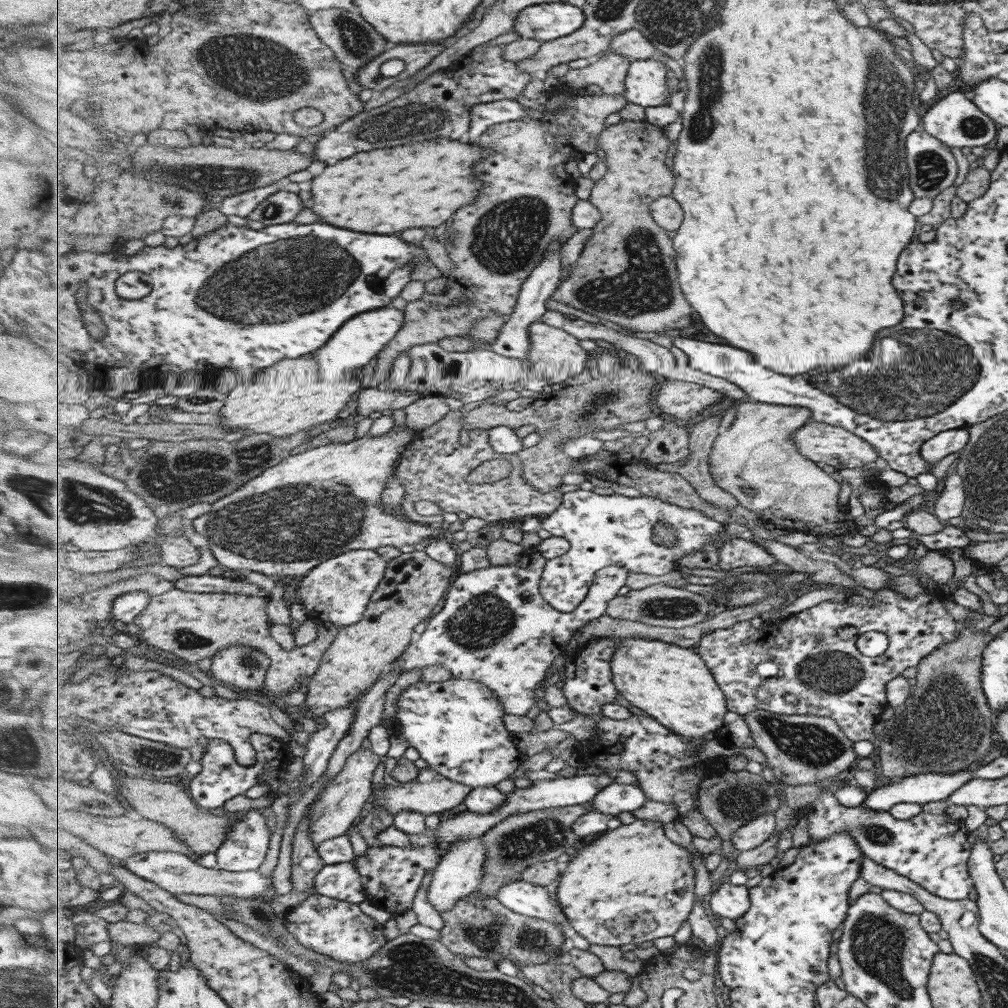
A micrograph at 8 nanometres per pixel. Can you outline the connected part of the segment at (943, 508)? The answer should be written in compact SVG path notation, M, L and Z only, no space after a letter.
M947 474L943 481L943 488L938 492L933 502L933 516L939 520L949 520L954 516L963 515L964 490L962 478L957 474Z

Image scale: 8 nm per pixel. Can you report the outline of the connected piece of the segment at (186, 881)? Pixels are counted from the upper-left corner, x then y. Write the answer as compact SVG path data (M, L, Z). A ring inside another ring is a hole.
M149 852L147 854L135 854L130 856L127 860L124 861L124 866L137 874L140 878L145 878L145 880L157 884L157 886L171 891L173 894L208 894L208 895L217 895L221 898L223 895L231 895L234 897L243 897L243 898L255 898L261 897L262 894L265 894L269 888L273 888L273 882L271 882L272 873L269 877L263 877L261 872L257 871L223 871L217 868L205 868L195 863L191 858L186 857L185 854L179 852Z

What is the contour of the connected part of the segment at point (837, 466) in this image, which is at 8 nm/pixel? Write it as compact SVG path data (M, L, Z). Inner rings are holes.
M813 419L803 425L794 438L796 438L794 440L796 447L803 457L807 457L815 463L830 465L838 472L842 469L859 468L859 466L873 466L873 462L879 458L874 447L859 438L858 435L836 426L815 422Z

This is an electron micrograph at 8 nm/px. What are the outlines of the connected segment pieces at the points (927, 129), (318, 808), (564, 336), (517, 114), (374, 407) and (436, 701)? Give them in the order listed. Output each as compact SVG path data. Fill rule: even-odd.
M954 91L936 101L920 117L920 130L939 140L947 147L984 146L996 138L998 126L983 114L969 99L968 95Z
M361 749L361 751L352 754L345 763L343 770L326 786L326 789L318 796L317 802L313 804L311 812L311 839L315 843L317 850L323 842L346 835L351 829L351 824L355 818L359 818L365 808L365 802L373 794L373 774L376 773L383 756L378 756L371 749Z
M541 321L535 322L530 328L531 332L531 354L529 354L529 363L533 363L533 371L538 372L540 377L545 378L548 385L564 384L565 380L579 376L585 366L589 354L579 346L579 340L575 336L567 333L557 327Z
M501 99L472 106L470 130L461 140L477 145L490 126L523 120L527 118L527 109L529 108L522 106L515 99Z
M374 387L363 389L357 398L357 413L363 417L370 417L373 412L385 412L385 410L403 410L411 404L423 398L418 393L393 393L380 392Z
M451 678L445 682L441 682L440 680L425 682L420 679L399 694L397 700L398 710L395 715L397 718L395 731L401 731L407 737L410 746L419 752L420 758L426 761L429 767L439 771L439 774L442 774L451 780L468 784L469 786L472 786L473 789L477 787L497 786L499 782L511 778L522 763L528 760L528 758L516 747L511 736L512 732L505 726L503 716L506 715L506 712L504 711L504 706L502 705L500 698L494 693L494 690L491 690L488 686L477 682L476 680L467 680L466 678L457 680L456 678Z

